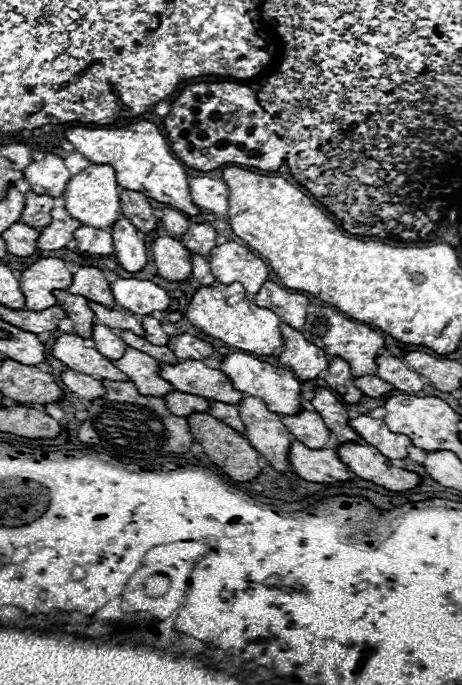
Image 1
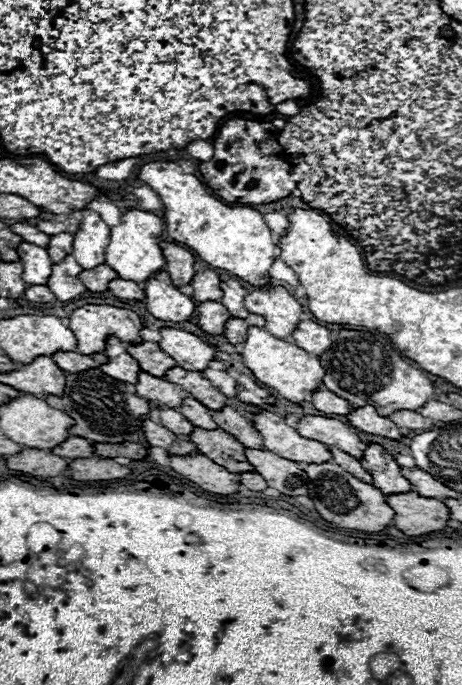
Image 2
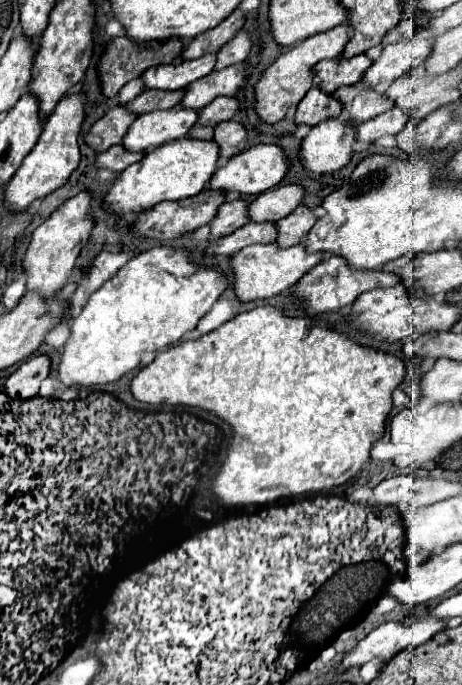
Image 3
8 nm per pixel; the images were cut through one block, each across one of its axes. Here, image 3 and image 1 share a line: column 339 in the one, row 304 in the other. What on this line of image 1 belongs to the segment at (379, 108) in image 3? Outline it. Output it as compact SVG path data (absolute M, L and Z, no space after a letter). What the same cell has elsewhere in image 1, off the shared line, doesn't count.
M88 300L88 306L92 308L96 322L100 322L100 324L112 328L112 330L128 328L130 332L136 332L136 336L144 336L144 328L142 328L142 324L140 324L140 318L134 316L130 310L126 310L126 308L108 310L108 308L104 308L102 304L92 302L92 300Z

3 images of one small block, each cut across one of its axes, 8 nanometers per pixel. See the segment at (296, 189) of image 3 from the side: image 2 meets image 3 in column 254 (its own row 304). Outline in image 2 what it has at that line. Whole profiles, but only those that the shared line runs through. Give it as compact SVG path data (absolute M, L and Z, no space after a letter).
M214 300L200 302L196 306L196 312L198 312L198 326L204 332L210 332L210 334L224 332L224 320L228 320L230 312L220 302L214 302Z

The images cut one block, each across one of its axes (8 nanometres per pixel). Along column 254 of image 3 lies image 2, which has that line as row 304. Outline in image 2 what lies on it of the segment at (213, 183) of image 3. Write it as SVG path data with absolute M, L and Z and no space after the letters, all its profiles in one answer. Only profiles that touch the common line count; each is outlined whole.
M156 272L144 282L144 302L148 312L158 320L172 320L172 322L184 322L188 320L196 304L192 298L182 294L170 280L168 272Z

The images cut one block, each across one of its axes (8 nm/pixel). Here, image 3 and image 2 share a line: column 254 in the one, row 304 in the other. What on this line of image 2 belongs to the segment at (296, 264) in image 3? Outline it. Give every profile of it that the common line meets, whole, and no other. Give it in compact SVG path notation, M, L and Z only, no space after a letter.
M268 286L258 288L244 298L244 306L250 314L260 314L266 320L266 330L272 332L272 336L280 336L288 340L292 336L292 330L300 322L302 306L298 300L292 298L292 294L284 286Z

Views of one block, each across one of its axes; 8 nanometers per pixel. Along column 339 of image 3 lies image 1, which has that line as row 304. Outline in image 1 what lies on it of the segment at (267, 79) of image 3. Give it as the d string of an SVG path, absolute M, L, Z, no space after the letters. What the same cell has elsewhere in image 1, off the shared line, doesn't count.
M42 258L40 262L32 264L28 270L22 272L20 284L22 284L24 298L26 298L26 308L44 310L44 308L56 306L56 298L52 296L52 292L54 290L68 290L70 284L72 284L72 274L66 268L66 262L64 260L60 260L60 258Z

